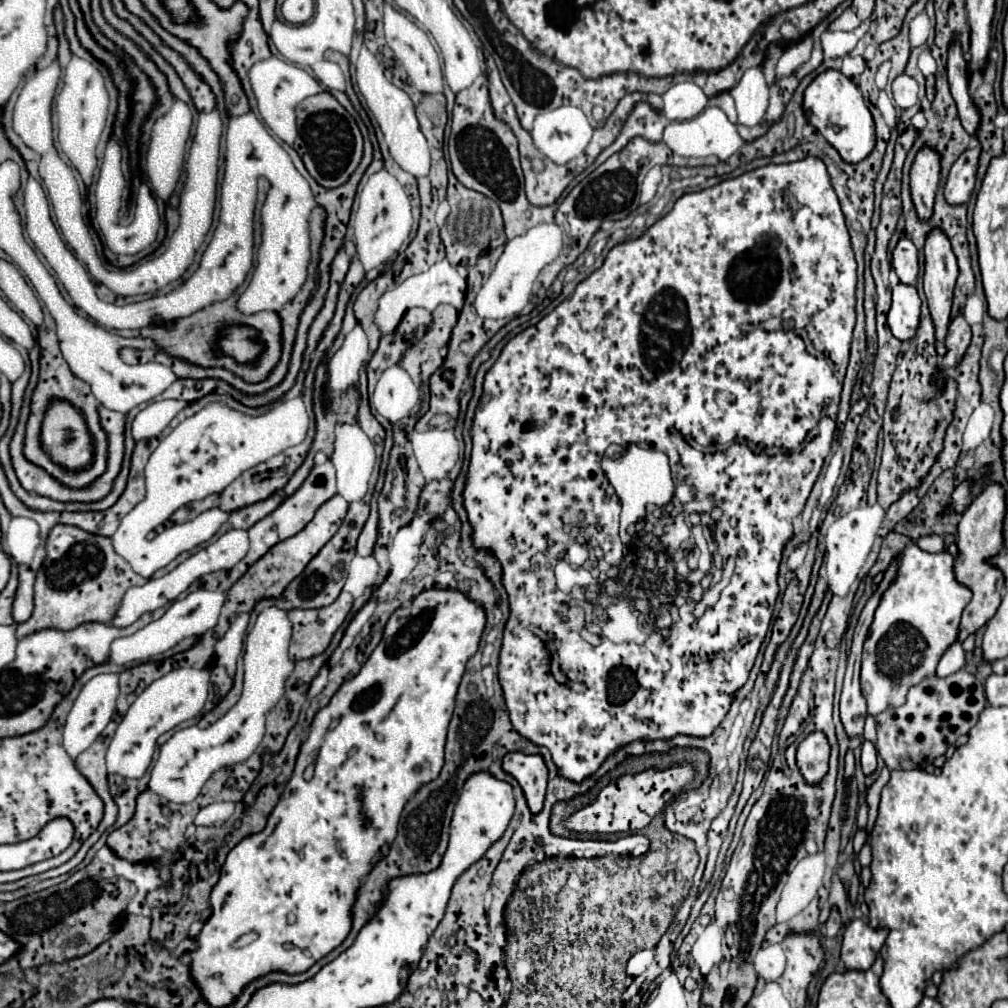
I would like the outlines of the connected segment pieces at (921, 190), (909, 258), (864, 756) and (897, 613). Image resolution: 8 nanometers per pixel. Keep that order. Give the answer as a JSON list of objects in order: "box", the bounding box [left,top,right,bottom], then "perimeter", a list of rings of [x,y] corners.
[{"box":[911,146,941,220],"perimeter":[[[923,146],[911,166],[911,198],[921,220],[933,214],[933,200],[939,186],[941,154],[931,146]]]},{"box":[893,238,917,284],"perimeter":[[[901,238],[897,242],[897,246],[893,248],[893,270],[897,272],[899,280],[903,284],[915,284],[917,280],[917,248],[913,246],[913,242],[909,242],[909,238]]]},{"box":[861,742,877,776],"perimeter":[[[863,742],[861,746],[861,766],[865,776],[873,774],[877,768],[877,750],[872,742]]]},{"box":[861,542,969,716],"perimeter":[[[915,542],[905,546],[897,576],[881,596],[863,646],[861,690],[871,716],[889,706],[901,706],[907,690],[935,672],[943,652],[957,640],[959,620],[969,600],[969,588],[955,580],[953,556],[949,552],[929,554]]]}]

